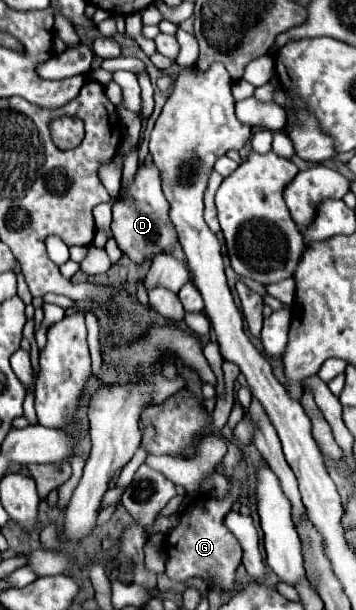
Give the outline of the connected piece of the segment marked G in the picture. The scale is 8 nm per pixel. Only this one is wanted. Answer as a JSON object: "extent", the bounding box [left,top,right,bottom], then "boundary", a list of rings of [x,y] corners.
{"extent":[165,482,243,592],"boundary":[[[231,482],[231,492],[223,502],[217,502],[209,496],[201,496],[185,514],[181,514],[181,524],[171,534],[165,536],[167,550],[167,568],[165,574],[175,582],[187,582],[189,578],[199,578],[209,582],[221,592],[233,592],[237,582],[237,568],[243,558],[243,550],[233,534],[225,528],[225,514],[231,510],[231,504],[239,500],[239,484]]]}

